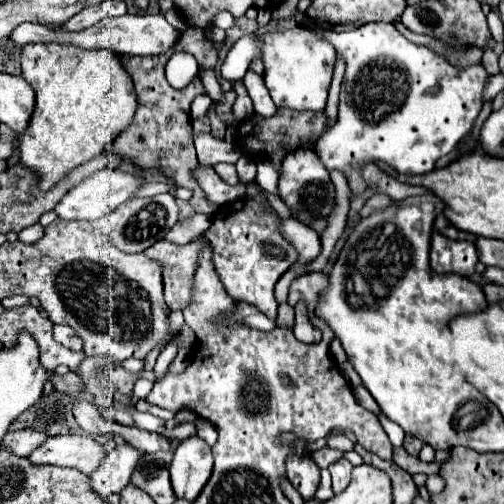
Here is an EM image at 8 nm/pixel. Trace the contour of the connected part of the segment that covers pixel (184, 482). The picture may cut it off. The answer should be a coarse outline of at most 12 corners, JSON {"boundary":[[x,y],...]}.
{"boundary":[[180,442],[170,462],[178,498],[192,502],[212,474],[212,450]]}

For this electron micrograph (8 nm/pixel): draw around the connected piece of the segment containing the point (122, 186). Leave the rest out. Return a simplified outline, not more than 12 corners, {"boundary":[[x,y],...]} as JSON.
{"boundary":[[104,168],[54,208],[62,220],[98,220],[140,190],[136,174]]}

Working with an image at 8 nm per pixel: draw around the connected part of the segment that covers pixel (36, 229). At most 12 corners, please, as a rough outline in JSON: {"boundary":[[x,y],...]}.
{"boundary":[[40,224],[18,234],[22,242],[36,242],[42,238],[44,228]]}

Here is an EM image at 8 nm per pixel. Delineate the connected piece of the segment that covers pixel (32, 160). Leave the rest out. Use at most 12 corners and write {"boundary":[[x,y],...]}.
{"boundary":[[22,48],[36,108],[20,162],[50,190],[138,100],[120,56]]}

